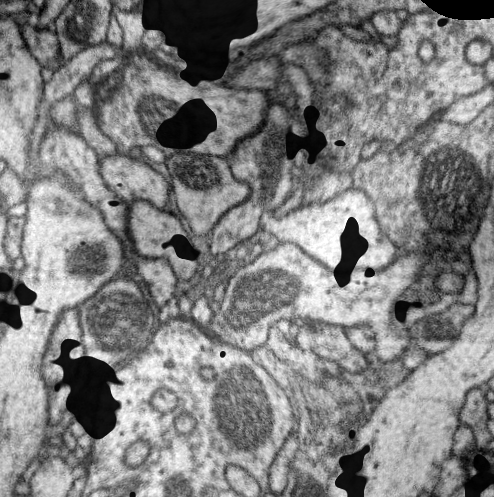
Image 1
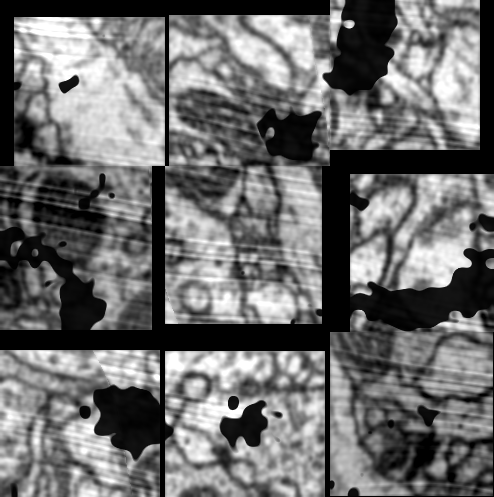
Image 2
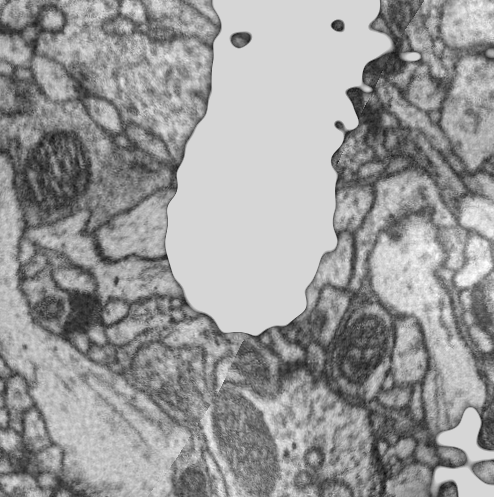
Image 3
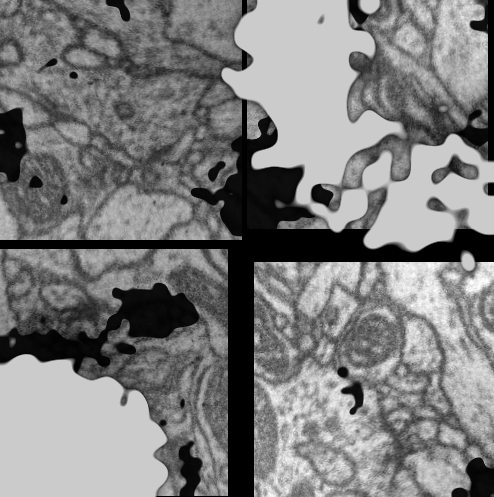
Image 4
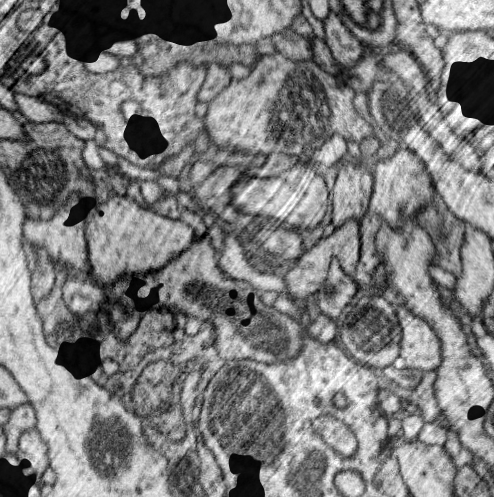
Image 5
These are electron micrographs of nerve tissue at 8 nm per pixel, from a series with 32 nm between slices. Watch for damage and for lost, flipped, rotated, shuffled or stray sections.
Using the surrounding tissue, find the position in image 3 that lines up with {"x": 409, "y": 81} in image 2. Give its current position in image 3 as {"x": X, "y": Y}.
{"x": 416, "y": 110}

